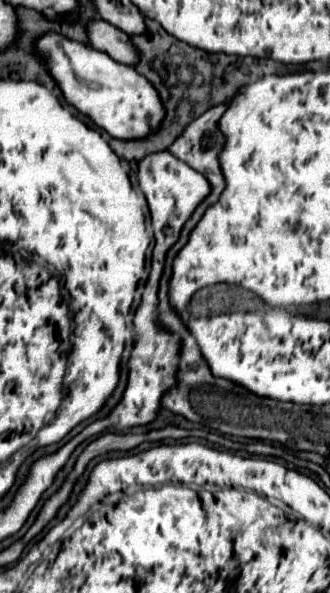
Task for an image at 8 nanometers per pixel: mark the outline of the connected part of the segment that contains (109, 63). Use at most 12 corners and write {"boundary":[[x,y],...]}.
{"boundary":[[58,34],[36,44],[66,100],[118,140],[162,124],[132,66]]}

